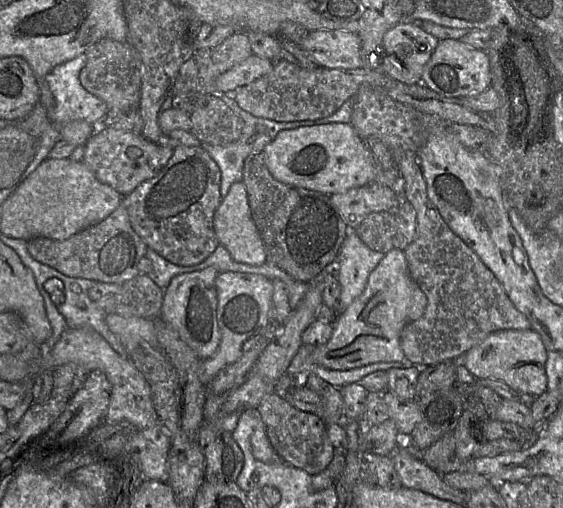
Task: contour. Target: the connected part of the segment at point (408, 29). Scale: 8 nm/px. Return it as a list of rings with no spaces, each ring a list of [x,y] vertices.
[[[400,21],[384,34],[381,71],[390,78],[407,85],[421,83],[424,66],[429,61],[439,42],[440,40],[437,37],[424,31],[413,21]]]

